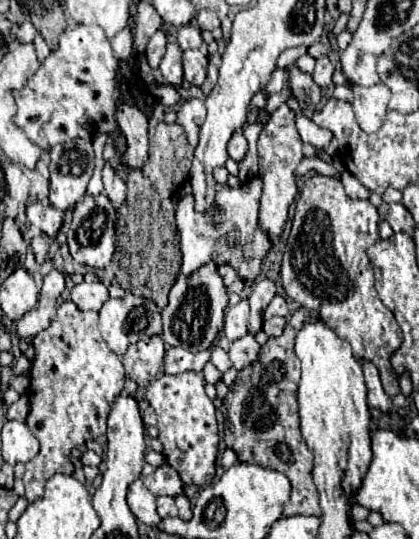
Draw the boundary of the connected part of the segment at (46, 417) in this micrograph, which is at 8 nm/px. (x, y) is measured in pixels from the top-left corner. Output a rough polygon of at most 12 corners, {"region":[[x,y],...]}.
{"region":[[58,306],[34,336],[26,500],[106,432],[122,360],[94,312]]}

